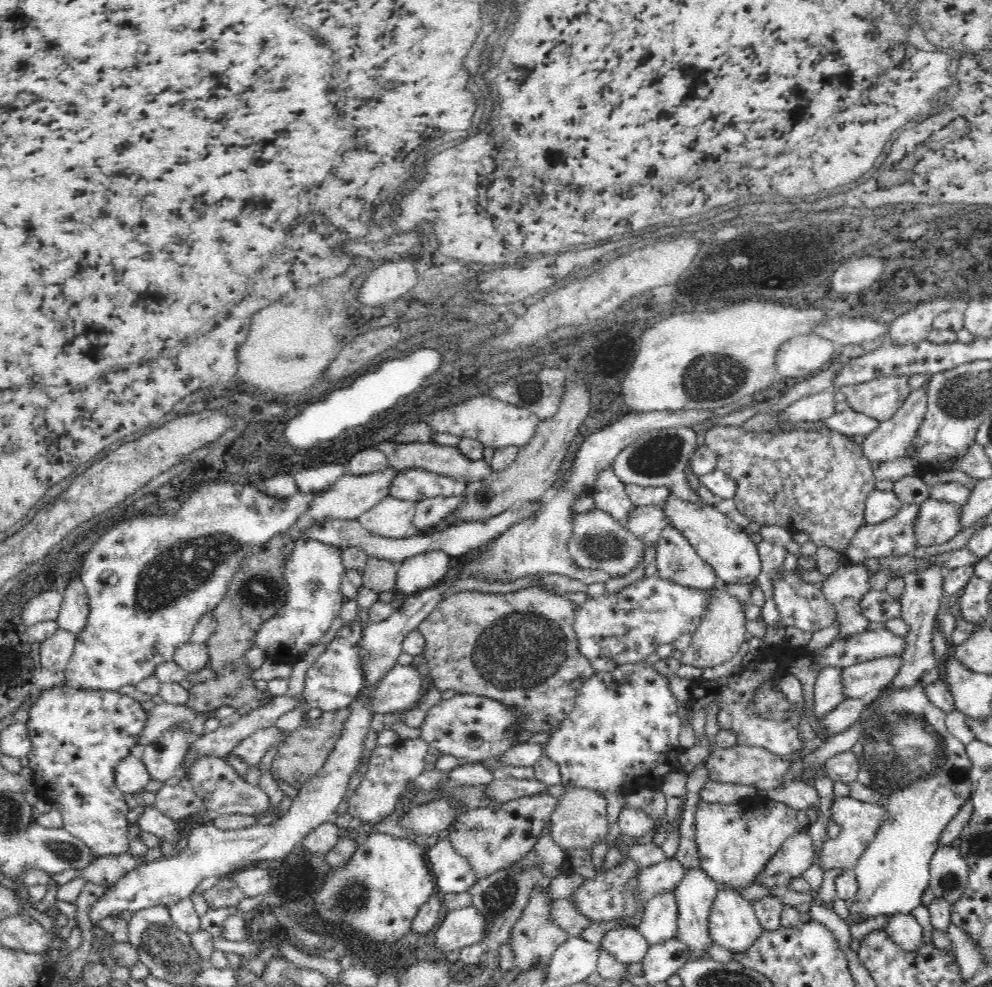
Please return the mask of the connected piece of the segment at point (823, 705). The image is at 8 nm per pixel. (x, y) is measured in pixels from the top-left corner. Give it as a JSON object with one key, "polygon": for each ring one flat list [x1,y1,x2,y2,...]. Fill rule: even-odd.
{"polygon":[[826,666,818,671,814,688,814,712,817,719,826,718,844,700,842,667]]}

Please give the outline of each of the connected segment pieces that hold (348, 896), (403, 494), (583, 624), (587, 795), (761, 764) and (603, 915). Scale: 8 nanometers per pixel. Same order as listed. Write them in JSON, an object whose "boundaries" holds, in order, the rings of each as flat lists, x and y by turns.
{"boundaries":[[[372,833,358,840,358,848,350,862,342,868,330,869,322,886,314,892,316,916,330,926,348,926,356,934,382,944,394,944,411,930,422,905,434,894,434,883,425,858,426,848,389,834]],[[408,469,396,474,388,494,417,503,435,496,463,495,465,488,464,481,458,481,454,477,422,469]],[[658,576,642,577,633,581,614,594,602,594,598,597,588,597,585,602,575,605,575,620,573,627,578,637,578,649,582,655,590,659,594,672,613,672,618,665,636,664,643,661,648,655,655,653,658,645,671,644,679,636,693,633,697,630,704,616,707,600,716,591,728,591,732,593,742,605,750,599,751,584,721,584,721,587,713,587,709,590,698,590,680,586,671,580,664,580]],[[564,787,558,806,548,820,550,835,564,852,573,849,588,849,592,852,595,844,606,841,608,819,606,819,606,799,596,790]],[[744,744,732,746,732,748,717,748,705,763,705,768,708,769,708,780,722,784,752,786,757,790,778,788,784,782,785,775,792,769,792,766,792,761,786,756,777,756,766,748]],[[629,857,627,863,622,863,602,871,596,871,594,879,586,879,572,895,571,903,575,909,591,920,595,925,600,922,610,922,610,920,626,920,636,914,638,910,638,897,636,897,636,886,638,886,638,872,640,872,638,863]]]}

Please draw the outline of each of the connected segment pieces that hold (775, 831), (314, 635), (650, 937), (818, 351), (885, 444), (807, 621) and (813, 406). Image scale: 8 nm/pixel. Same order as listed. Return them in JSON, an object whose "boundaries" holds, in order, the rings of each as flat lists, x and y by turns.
{"boundaries":[[[755,797,738,801,736,804,698,801,695,810,695,837,700,858,699,866,717,884,723,884,729,888,746,888,754,884,758,872,764,870,764,866,778,852,782,844,800,828,796,816,798,816,798,811,795,808,777,800,764,800,759,804,756,803]],[[308,538,295,539,292,555,287,559,284,566,284,580,288,582,288,598,286,604,260,626,254,636,254,646,258,646,265,652,265,656,274,662,295,663,310,647,313,647,317,640,330,628,332,620,340,614,343,603,341,592,342,575,345,568,342,563,342,549,331,544,324,544,319,540]],[[662,891,644,905,642,918,636,929,644,935,649,945,658,944,675,936,677,922,675,891]],[[816,335,794,336,783,342,775,356,776,372,780,377,807,378,837,358,833,343]],[[927,381,922,384,919,390,911,392,910,396,904,400,902,408,897,410,894,416,891,416,888,420,883,420,869,435,865,436,865,440,861,443,862,454,869,460,869,462,888,462,902,458,906,455,906,452,912,444,912,440,916,434,924,417,928,415,928,392]],[[784,567,773,574,773,599,786,626,796,626,806,632,818,632,836,621,834,605,825,597,819,584,805,582,799,572,788,573]],[[830,386,823,392,804,396,796,402,792,402,784,412,777,414,778,420,782,424,792,424,792,422,820,422,835,413,834,395,836,388]]]}

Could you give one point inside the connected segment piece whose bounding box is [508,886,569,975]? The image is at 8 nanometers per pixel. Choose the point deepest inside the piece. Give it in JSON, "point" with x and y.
{"point":[534,938]}

